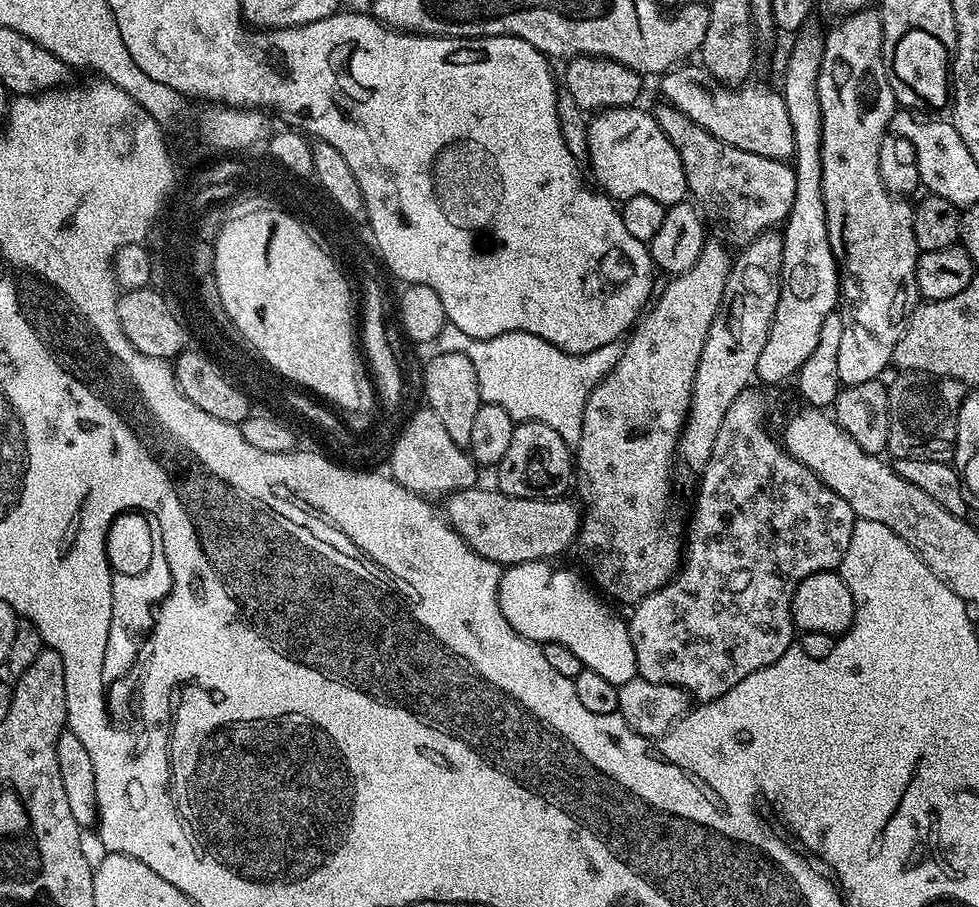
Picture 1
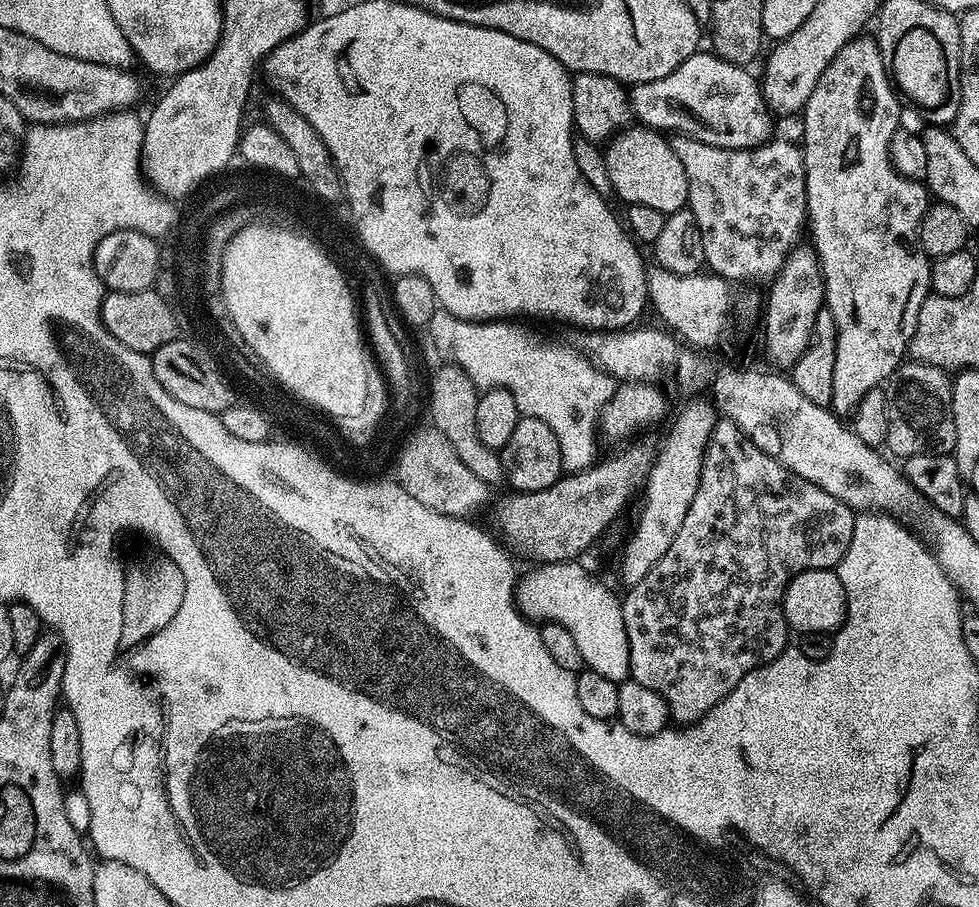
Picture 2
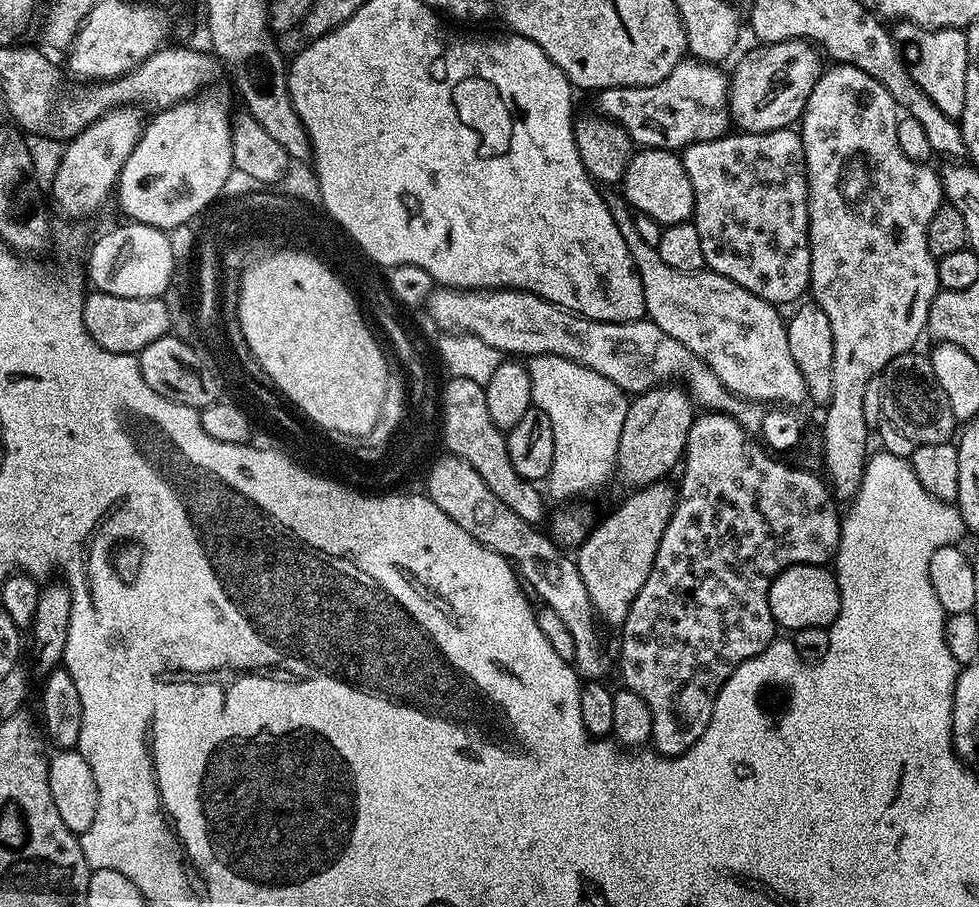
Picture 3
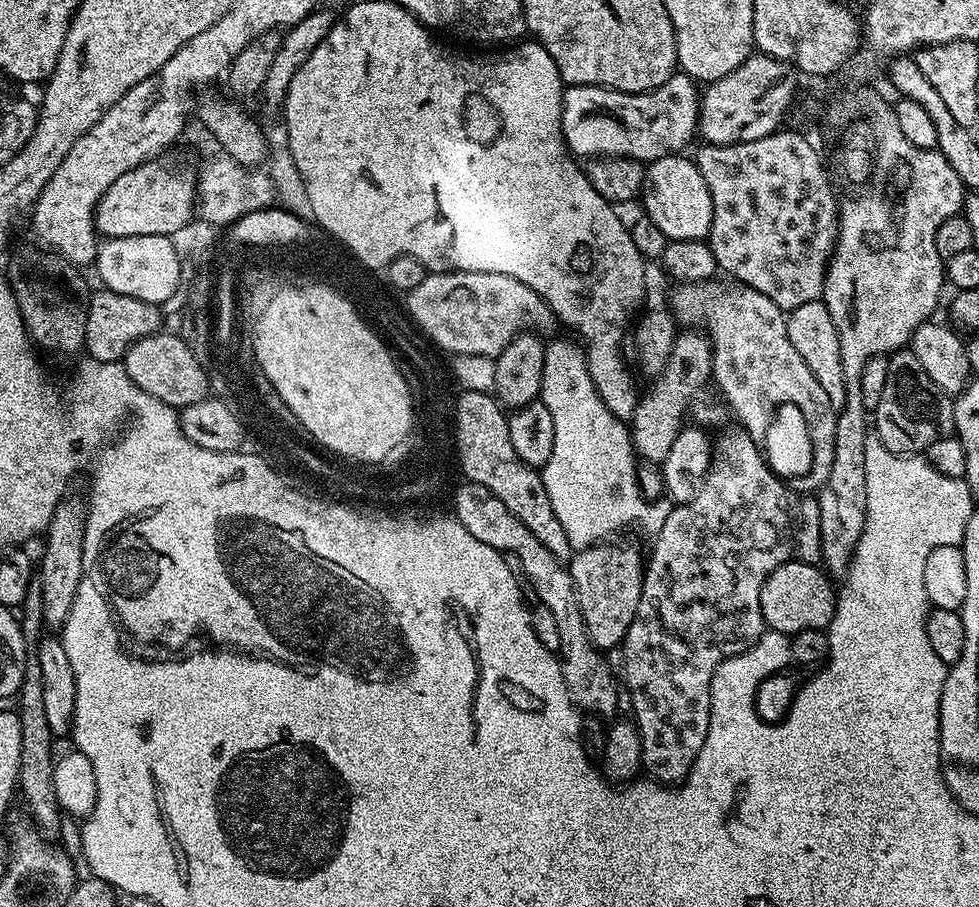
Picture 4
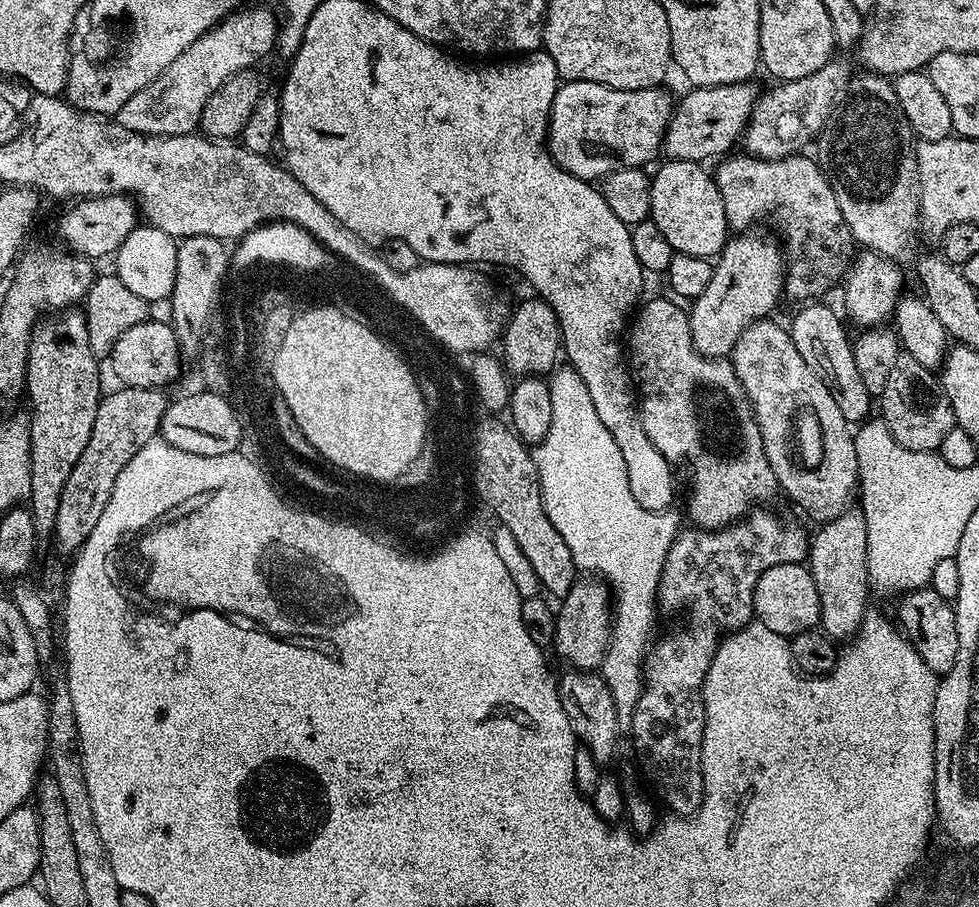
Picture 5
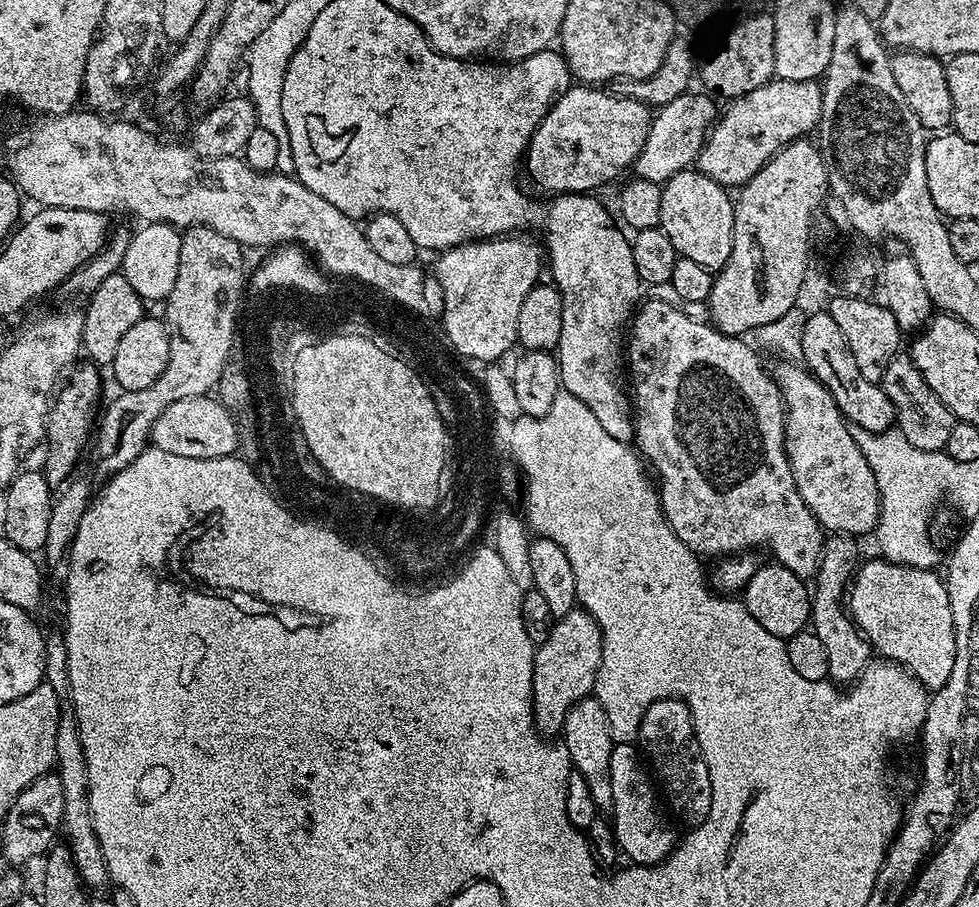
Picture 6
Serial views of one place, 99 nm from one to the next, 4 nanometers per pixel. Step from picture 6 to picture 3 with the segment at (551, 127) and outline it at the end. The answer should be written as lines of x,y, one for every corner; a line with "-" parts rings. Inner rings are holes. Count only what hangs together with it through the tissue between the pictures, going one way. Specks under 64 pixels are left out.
685,58
654,86
603,89
599,111
622,125
636,146
683,150
691,144
714,142
730,128
729,77
720,68
712,62

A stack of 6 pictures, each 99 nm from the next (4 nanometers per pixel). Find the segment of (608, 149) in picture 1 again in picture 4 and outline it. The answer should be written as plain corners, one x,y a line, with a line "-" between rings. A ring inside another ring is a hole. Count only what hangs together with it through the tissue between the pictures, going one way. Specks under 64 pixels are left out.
677,154
674,156
663,156
657,160
651,161
646,168
646,187
642,193
642,201
644,200
643,215
650,218
650,222
654,222
654,226
658,226
658,230
662,230
662,234
666,234
669,240
702,240
707,241
708,231
710,230
710,222
714,218
714,202
710,202
710,190
706,186
706,178
702,178
702,174
698,170
695,159
689,158
687,155

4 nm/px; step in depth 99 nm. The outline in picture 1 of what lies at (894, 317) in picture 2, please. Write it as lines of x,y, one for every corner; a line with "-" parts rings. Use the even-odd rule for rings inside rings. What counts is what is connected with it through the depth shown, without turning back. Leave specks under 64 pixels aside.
875,7
863,8
857,12
847,13
841,24
833,26
824,37
824,53
822,54
822,66
818,70
818,102
822,110
822,196
826,202
826,230
830,238
832,253
836,259
836,267
840,269
840,299
838,311
844,329
842,330
842,342
838,345
838,378
841,385
857,384
858,382
870,382
879,380
885,374
884,371
892,364
894,346
898,346
898,338
904,332
904,326
912,317
918,301
921,299
918,290
918,278
916,277
916,258
918,249
914,242
914,226
912,225
913,205
903,196
893,196
886,190
882,182
882,174
878,174
878,150
882,146
886,133
892,123
892,115
898,107
896,95
888,81
888,68
884,65
884,31
882,30
882,18

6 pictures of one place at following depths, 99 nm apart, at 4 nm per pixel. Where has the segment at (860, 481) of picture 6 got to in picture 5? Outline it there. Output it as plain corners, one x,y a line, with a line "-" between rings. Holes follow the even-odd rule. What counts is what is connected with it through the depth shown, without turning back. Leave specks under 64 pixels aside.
772,318
755,320
743,332
732,347
732,369
752,405
762,434
762,450
766,450
766,462
770,462
770,470
774,470
779,491
783,495
785,492
815,522
832,520
849,507
851,500
848,499
858,492
860,471
858,454
854,454
854,432
848,420
842,418
834,394
822,386
822,378
818,378
818,374
806,366
802,354
798,354
791,331
774,321
-
799,408
809,408
816,415
820,440
824,443
820,465
813,472
803,472
792,453
792,419

